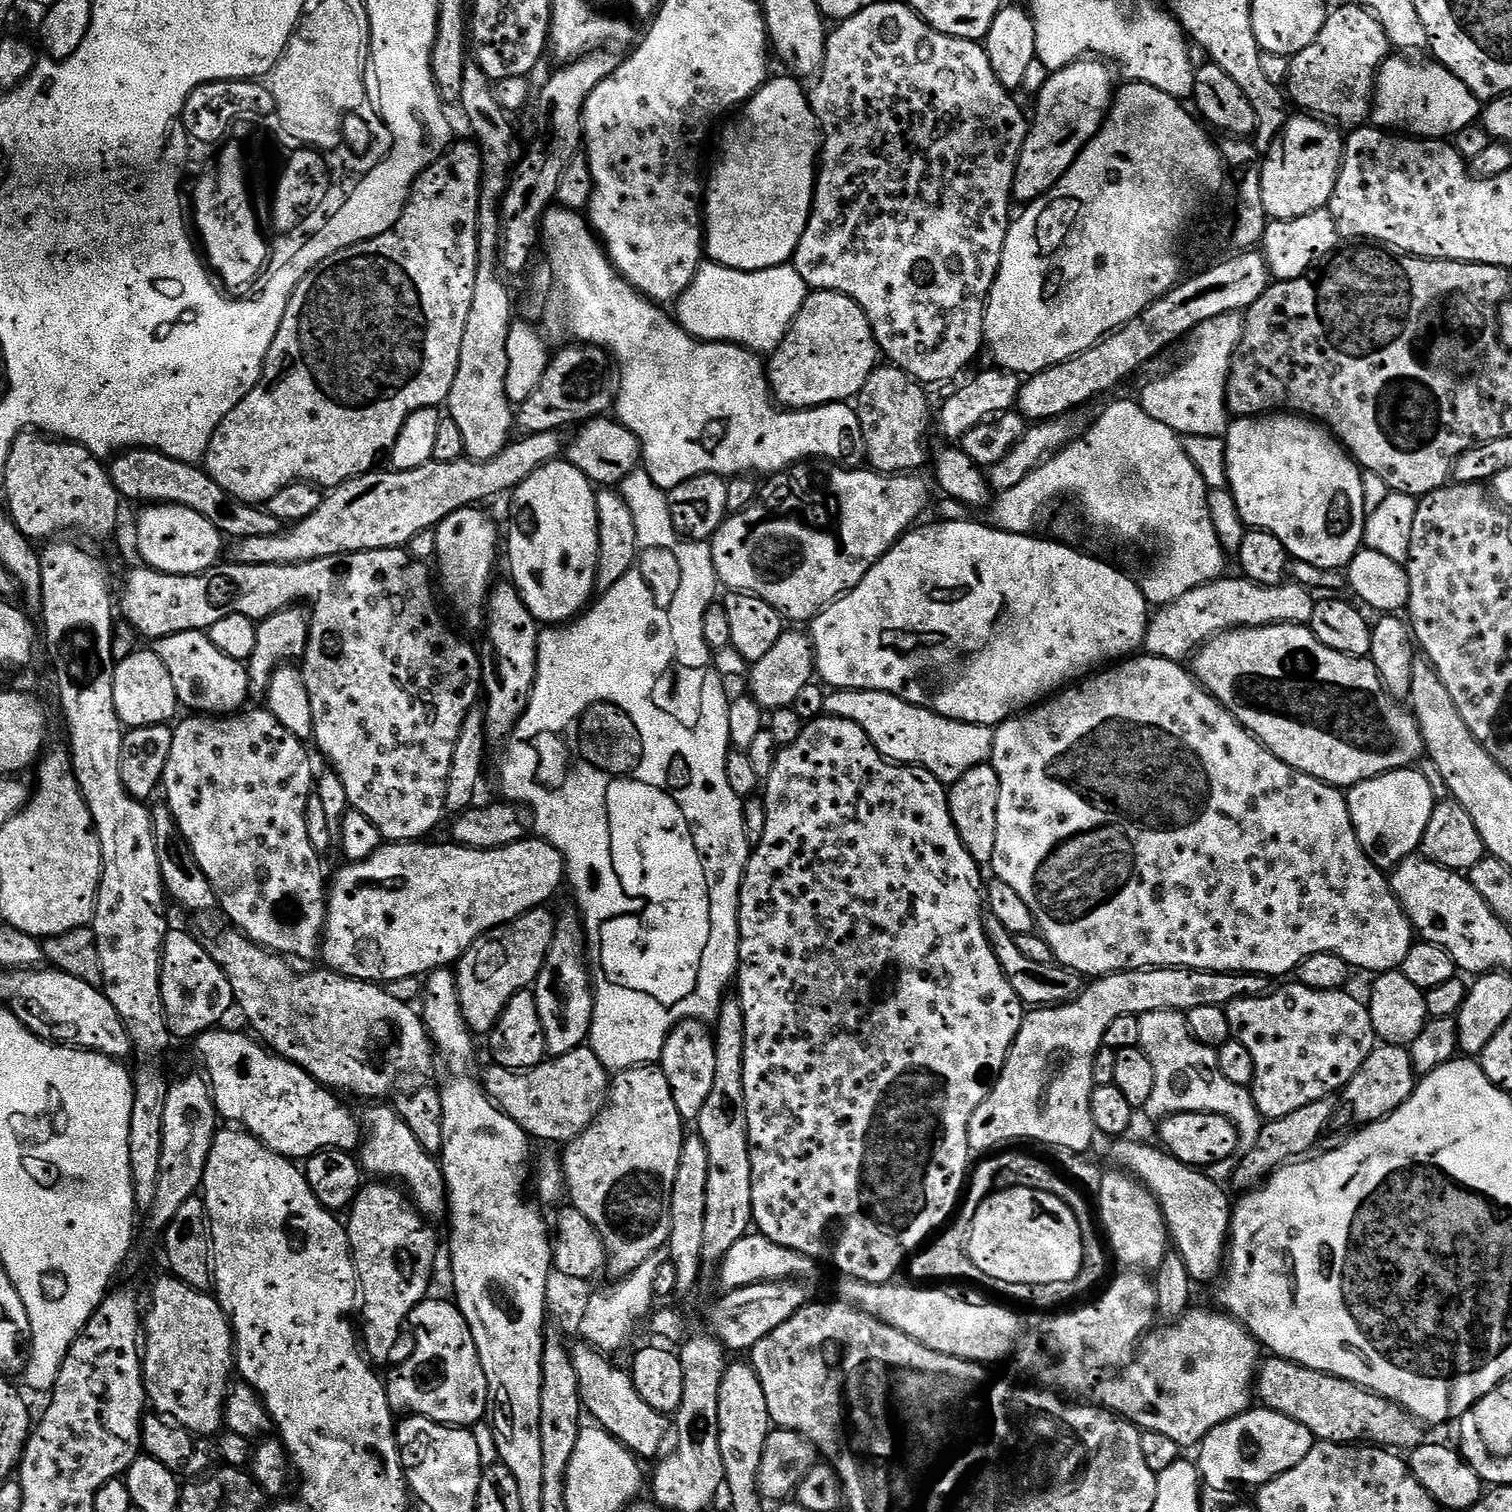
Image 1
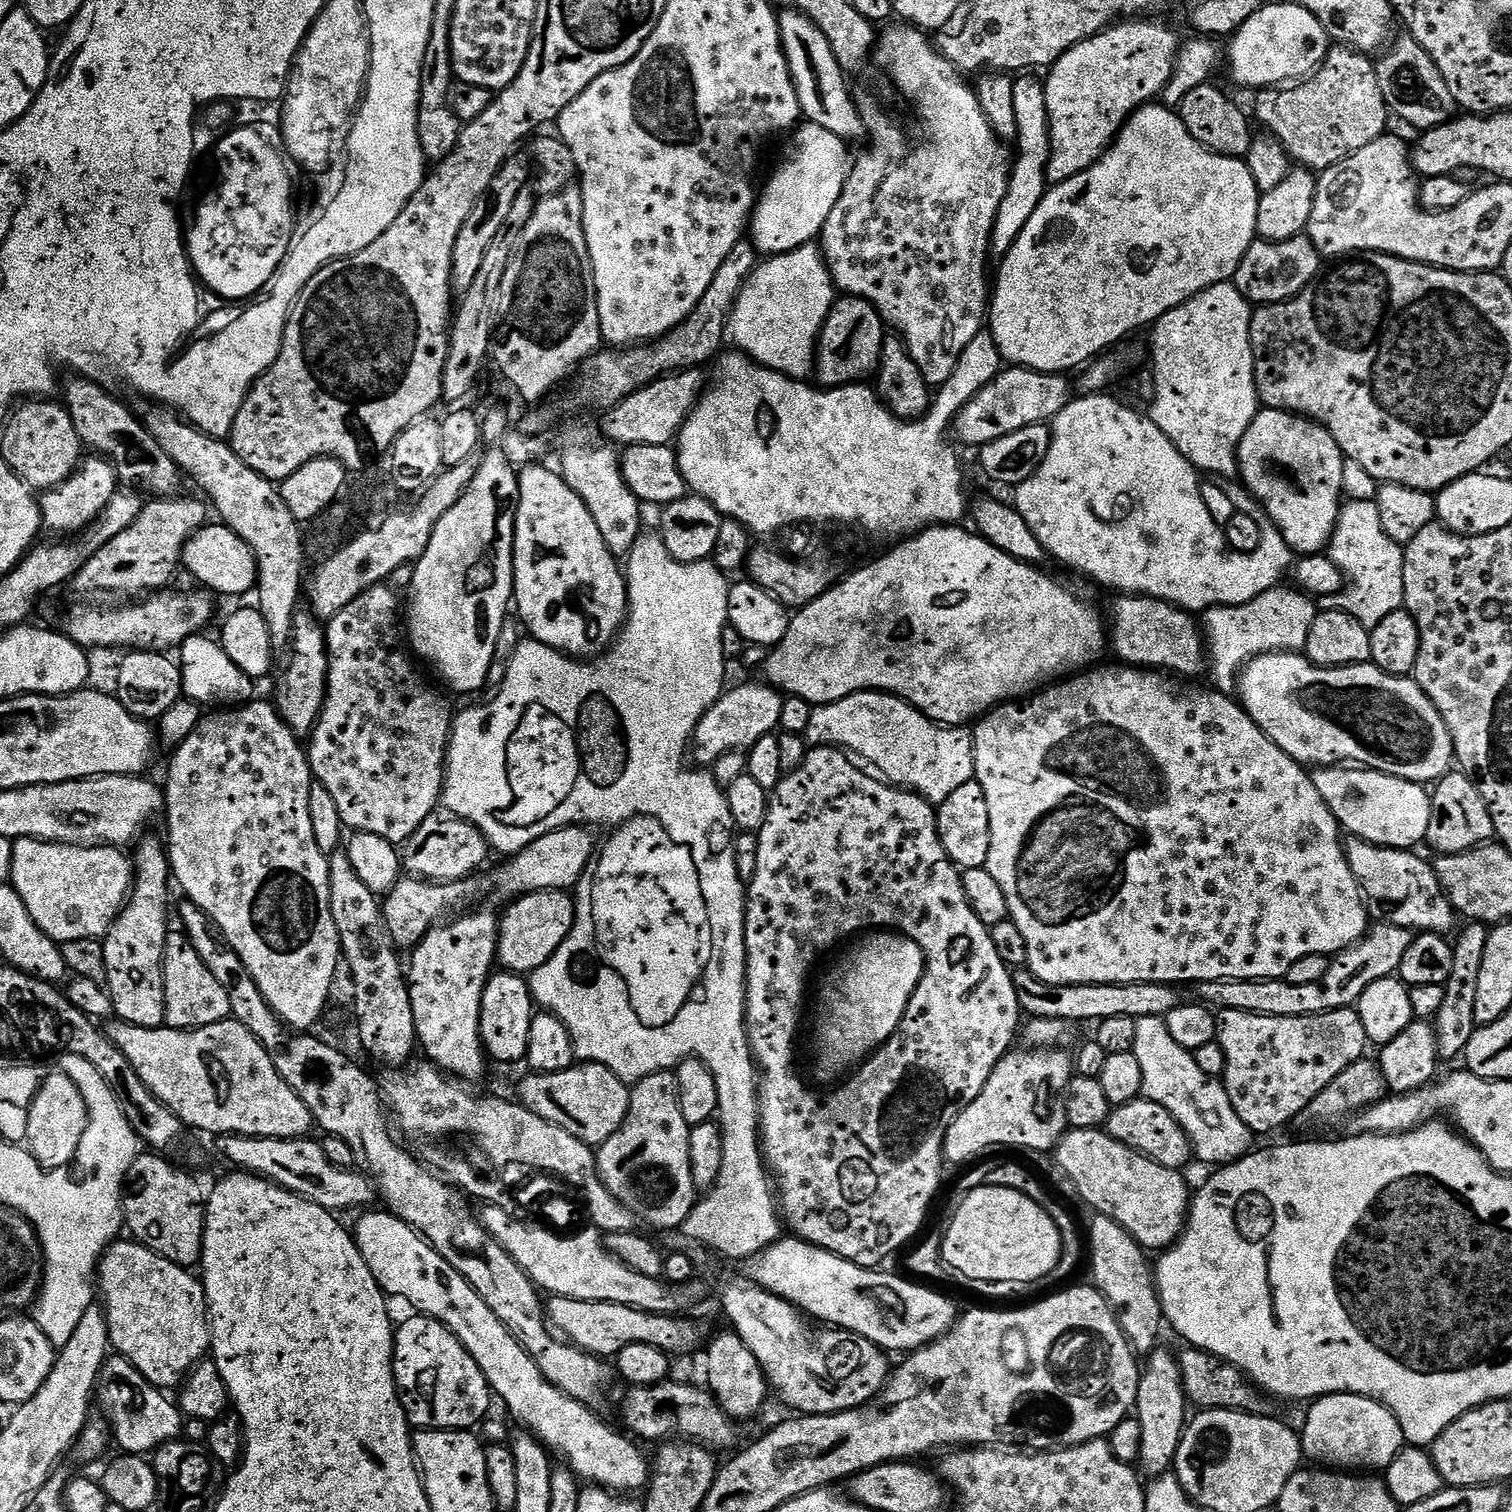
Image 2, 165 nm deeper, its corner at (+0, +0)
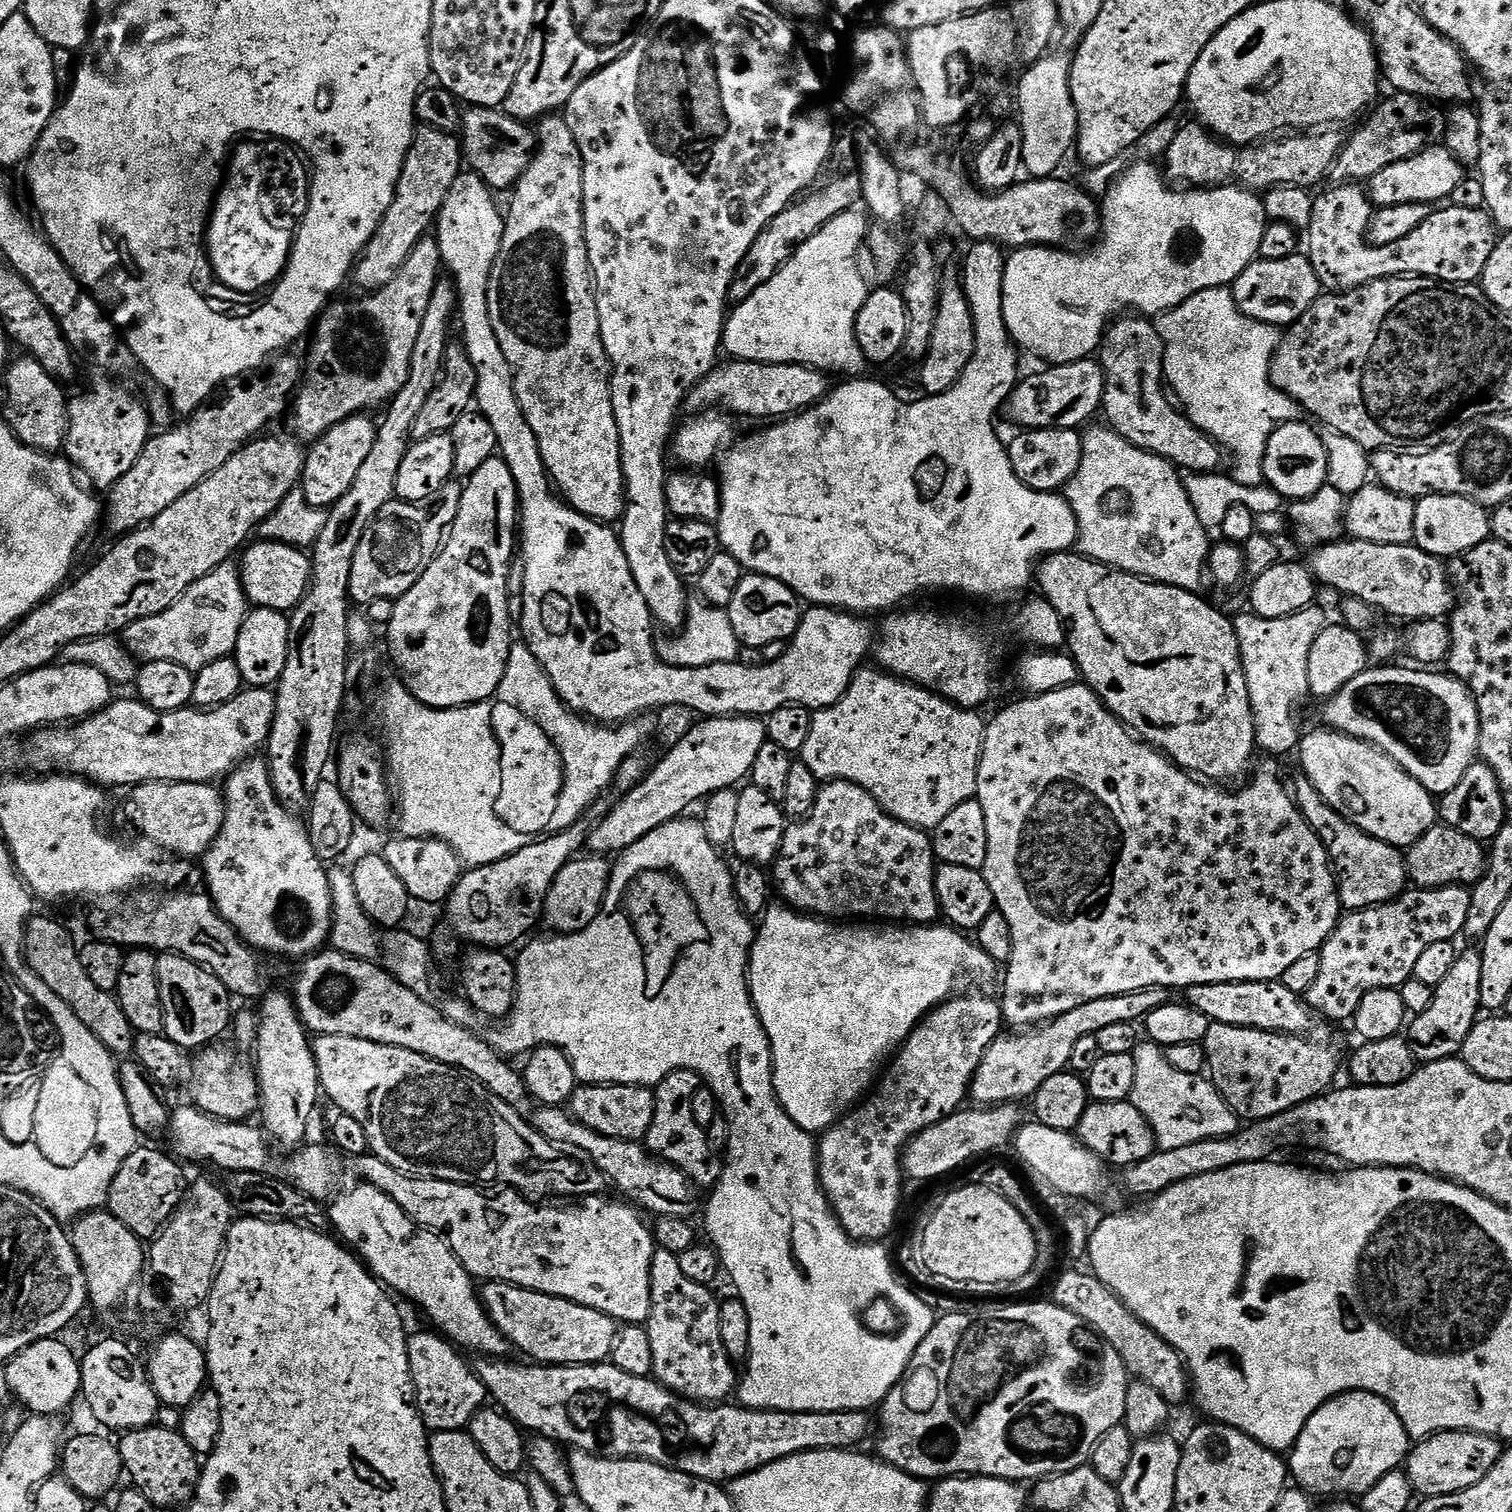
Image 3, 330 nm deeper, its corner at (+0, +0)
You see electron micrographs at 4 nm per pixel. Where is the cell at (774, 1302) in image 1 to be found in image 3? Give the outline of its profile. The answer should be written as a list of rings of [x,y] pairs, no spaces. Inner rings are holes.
[[[499,1282],[485,1283],[482,1299],[493,1326],[515,1351],[517,1348],[525,1352],[529,1361],[546,1365],[602,1364],[611,1357],[618,1324],[602,1314],[602,1310],[545,1292],[519,1288],[517,1284]]]

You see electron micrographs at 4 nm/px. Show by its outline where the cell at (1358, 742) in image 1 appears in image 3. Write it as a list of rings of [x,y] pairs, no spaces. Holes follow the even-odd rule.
[[[1369,666],[1365,672],[1358,674],[1358,678],[1354,678],[1354,682],[1346,682],[1342,690],[1323,701],[1324,720],[1328,723],[1325,725],[1381,748],[1391,760],[1402,766],[1402,770],[1406,770],[1406,774],[1410,774],[1427,792],[1431,792],[1433,797],[1445,796],[1454,790],[1454,786],[1458,786],[1458,782],[1462,782],[1462,774],[1466,774],[1466,770],[1470,770],[1470,766],[1478,760],[1480,711],[1476,697],[1462,681],[1443,671],[1392,667],[1396,666]]]

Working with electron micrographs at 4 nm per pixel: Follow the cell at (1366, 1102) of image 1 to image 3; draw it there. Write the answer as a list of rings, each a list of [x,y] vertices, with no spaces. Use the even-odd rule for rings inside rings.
[[[1461,951],[1456,957],[1446,978],[1436,985],[1432,1001],[1422,1014],[1412,1016],[1406,1028],[1406,1039],[1414,1058],[1421,1065],[1433,1064],[1439,1060],[1459,1057],[1464,1043],[1481,1015],[1480,995],[1482,994],[1482,958],[1479,951]]]

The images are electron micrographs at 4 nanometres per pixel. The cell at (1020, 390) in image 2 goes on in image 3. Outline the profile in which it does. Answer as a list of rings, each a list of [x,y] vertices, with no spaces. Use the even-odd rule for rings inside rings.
[[[1089,358],[1087,360],[1075,360],[1069,364],[1057,364],[1045,367],[1045,372],[1036,372],[1033,376],[1025,375],[1017,384],[1015,390],[1006,401],[1006,413],[1016,424],[1021,424],[1021,429],[1029,428],[1075,428],[1080,424],[1087,425],[1092,415],[1101,411],[1104,402],[1104,391],[1106,390],[1106,378],[1104,368],[1099,359]]]

